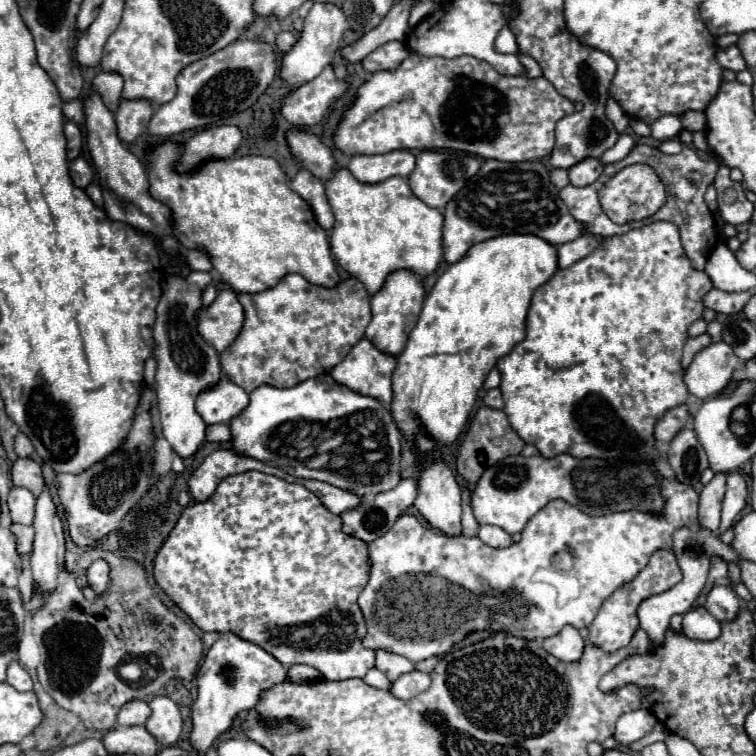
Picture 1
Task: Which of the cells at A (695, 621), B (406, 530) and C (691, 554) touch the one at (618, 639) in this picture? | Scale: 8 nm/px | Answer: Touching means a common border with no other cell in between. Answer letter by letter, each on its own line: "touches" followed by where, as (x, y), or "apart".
A: apart
B: touches (627, 582)
C: touches (664, 590)

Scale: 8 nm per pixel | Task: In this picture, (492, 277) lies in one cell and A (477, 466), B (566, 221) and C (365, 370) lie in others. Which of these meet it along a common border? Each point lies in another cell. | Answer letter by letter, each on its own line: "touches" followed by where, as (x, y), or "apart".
A: touches (467, 424)
B: touches (500, 236)
C: touches (391, 382)

